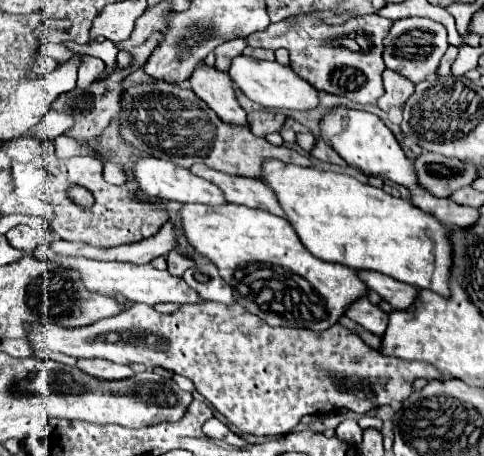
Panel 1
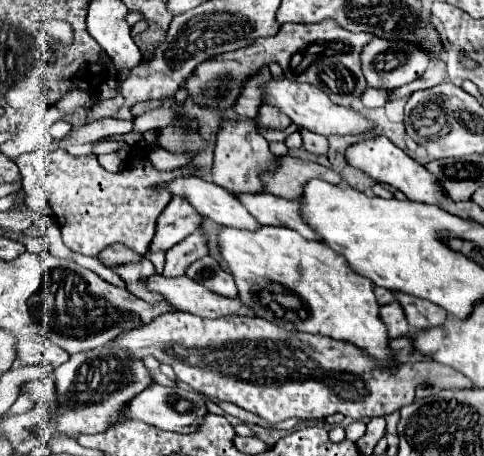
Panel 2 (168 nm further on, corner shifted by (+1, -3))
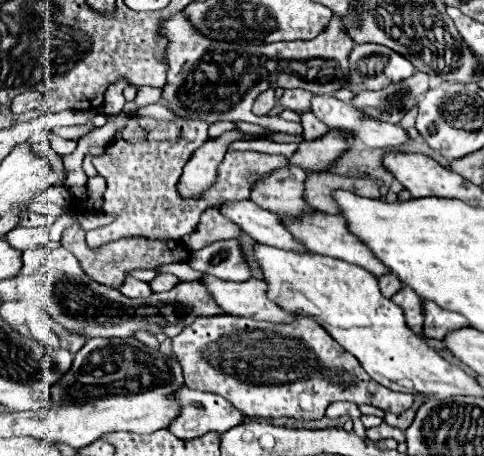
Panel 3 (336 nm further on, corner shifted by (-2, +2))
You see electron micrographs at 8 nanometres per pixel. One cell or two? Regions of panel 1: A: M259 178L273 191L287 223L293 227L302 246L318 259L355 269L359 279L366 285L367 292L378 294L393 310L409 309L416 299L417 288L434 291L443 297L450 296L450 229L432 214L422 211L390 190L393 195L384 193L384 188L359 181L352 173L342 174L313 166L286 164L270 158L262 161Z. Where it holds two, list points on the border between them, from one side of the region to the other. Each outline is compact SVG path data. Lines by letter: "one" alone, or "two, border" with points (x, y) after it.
A: two, border (356, 270), (364, 268), (377, 270), (407, 282), (416, 288)

